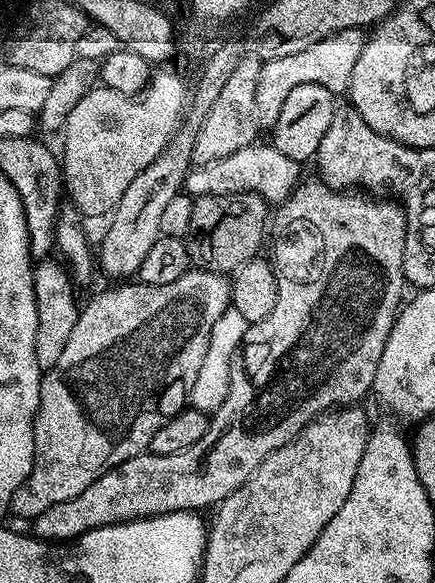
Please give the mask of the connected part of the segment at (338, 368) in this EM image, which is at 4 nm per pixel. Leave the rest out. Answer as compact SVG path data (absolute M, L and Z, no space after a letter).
M302 180L298 182L286 202L280 203L276 207L271 218L271 241L268 246L267 261L273 267L275 274L275 308L271 308L271 312L267 312L267 316L263 316L263 320L252 323L249 331L243 336L241 346L231 360L227 396L221 407L213 411L209 419L209 430L203 432L203 436L196 444L191 444L191 448L183 448L183 452L175 452L171 456L159 456L146 452L131 460L123 460L123 464L119 464L111 472L101 474L99 480L92 482L88 488L83 488L83 492L79 496L75 496L71 500L63 500L63 504L51 504L51 508L47 508L47 512L43 512L38 518L32 519L32 537L39 538L43 542L70 542L73 538L83 536L89 530L120 522L134 522L136 518L154 518L160 514L170 514L176 510L205 512L208 506L209 509L216 507L217 503L227 496L231 496L231 492L238 490L253 475L255 468L259 468L259 464L263 464L263 460L267 460L267 456L271 456L271 452L275 452L295 440L303 432L303 428L307 428L316 418L338 408L352 407L354 404L360 403L357 401L365 393L370 393L373 390L375 372L379 368L379 356L383 356L387 336L394 324L397 323L397 316L403 305L401 293L407 290L405 269L403 268L403 260L405 259L404 210L393 200L374 200L361 192L332 190L326 182L320 180L314 180L314 182Z

